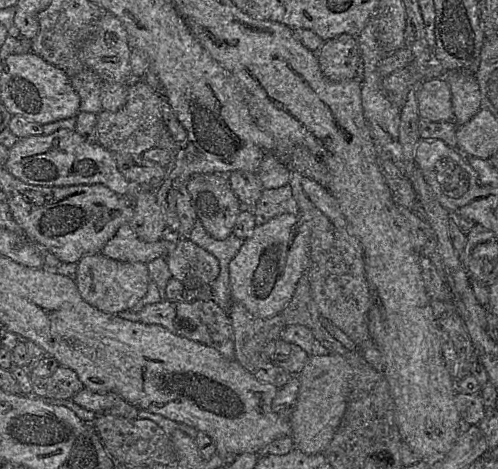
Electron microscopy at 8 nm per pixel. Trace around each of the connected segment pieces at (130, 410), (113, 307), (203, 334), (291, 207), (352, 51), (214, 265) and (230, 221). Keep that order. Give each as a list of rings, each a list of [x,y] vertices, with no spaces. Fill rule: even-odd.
[[[83,387],[71,399],[77,405],[97,415],[110,415],[124,419],[138,418],[139,408],[116,393],[97,393]]]
[[[101,252],[85,255],[77,262],[75,282],[81,297],[110,314],[130,310],[146,294],[150,280],[148,265],[142,262],[121,262]]]
[[[164,299],[144,306],[138,315],[139,321],[144,324],[161,325],[175,335],[213,347],[226,359],[235,360],[234,335],[230,318],[227,311],[212,300],[178,302]]]
[[[290,184],[279,188],[264,189],[262,196],[253,207],[257,225],[282,214],[298,214],[299,207]]]
[[[349,34],[324,41],[317,57],[322,73],[335,82],[354,79],[361,60],[357,39]]]
[[[189,238],[179,239],[174,250],[168,252],[165,258],[172,277],[178,279],[190,289],[211,284],[219,275],[218,259]]]
[[[195,174],[186,186],[198,219],[209,234],[217,240],[232,234],[244,207],[231,188],[229,174]]]

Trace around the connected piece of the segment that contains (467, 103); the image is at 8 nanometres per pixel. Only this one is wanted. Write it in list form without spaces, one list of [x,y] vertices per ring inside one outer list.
[[[469,70],[447,71],[444,79],[451,90],[453,121],[462,126],[482,107],[478,81]]]

